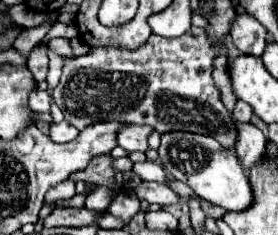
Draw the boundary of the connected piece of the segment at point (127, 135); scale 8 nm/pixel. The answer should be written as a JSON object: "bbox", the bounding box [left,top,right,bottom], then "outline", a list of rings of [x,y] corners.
{"bbox":[117,125,153,153],"outline":[[[125,125],[119,131],[117,141],[129,153],[131,151],[147,151],[149,149],[147,139],[151,133],[153,133],[153,127],[149,127],[149,125]]]}

